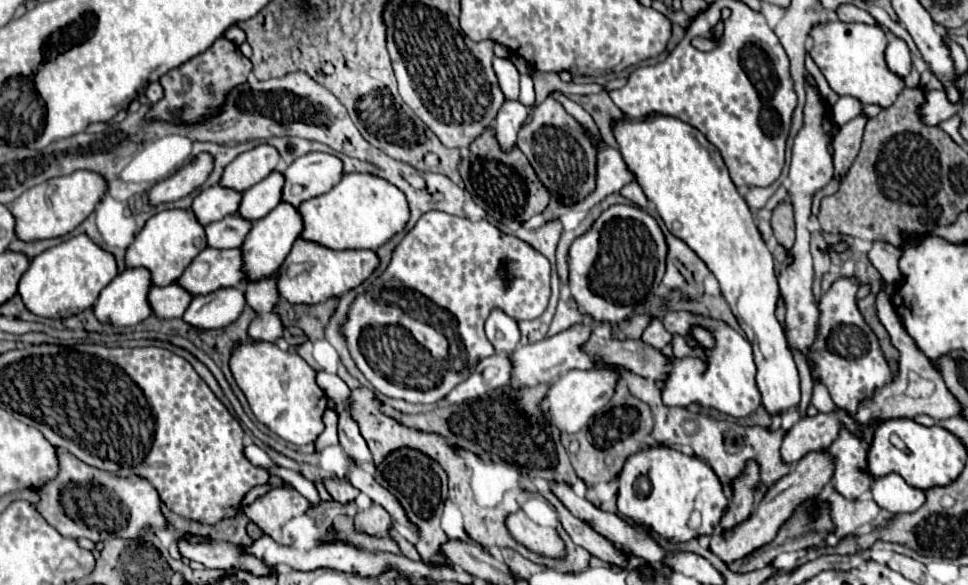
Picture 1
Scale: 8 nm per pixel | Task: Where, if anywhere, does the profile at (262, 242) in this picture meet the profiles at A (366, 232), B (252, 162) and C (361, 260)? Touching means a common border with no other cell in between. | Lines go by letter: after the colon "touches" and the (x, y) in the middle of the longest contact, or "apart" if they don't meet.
A: touches (302, 221)
B: apart
C: touches (286, 256)

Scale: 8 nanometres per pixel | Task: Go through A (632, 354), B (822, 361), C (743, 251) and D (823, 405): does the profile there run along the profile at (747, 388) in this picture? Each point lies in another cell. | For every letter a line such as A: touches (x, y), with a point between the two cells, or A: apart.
A: touches (670, 370)
B: apart
C: touches (756, 369)
D: apart

